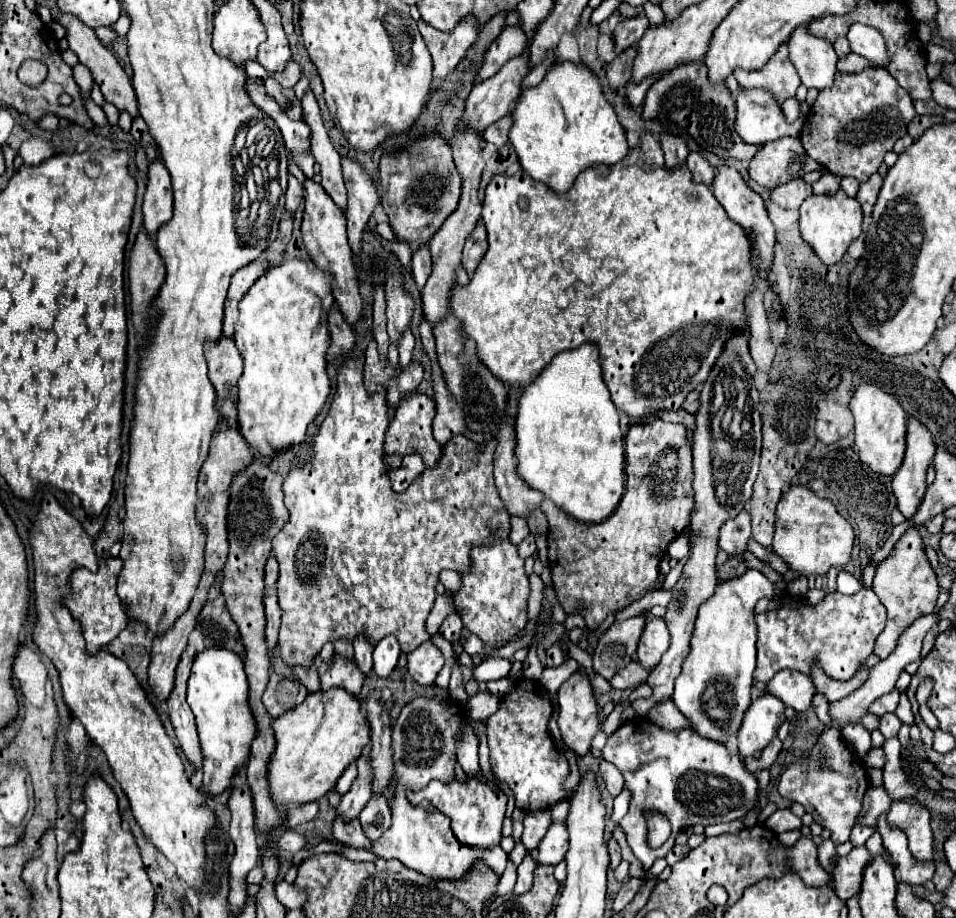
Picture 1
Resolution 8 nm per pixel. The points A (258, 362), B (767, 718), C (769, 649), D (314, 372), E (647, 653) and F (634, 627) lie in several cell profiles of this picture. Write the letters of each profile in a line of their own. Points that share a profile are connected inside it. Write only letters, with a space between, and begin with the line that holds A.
A D
B
C
E
F

